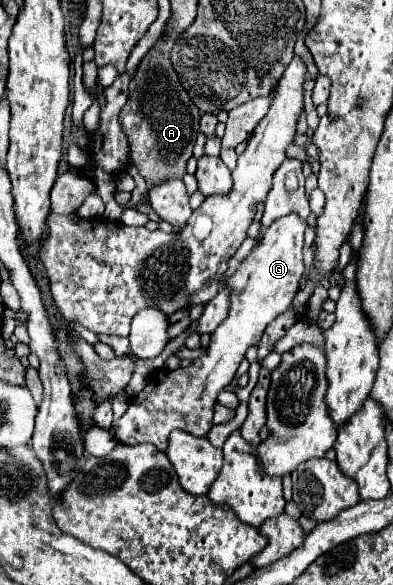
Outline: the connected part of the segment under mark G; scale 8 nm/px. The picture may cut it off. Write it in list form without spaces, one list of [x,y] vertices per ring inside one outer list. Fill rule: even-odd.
[[[291,214],[277,218],[265,230],[263,240],[249,252],[233,276],[225,282],[225,286],[231,290],[229,312],[211,334],[207,352],[195,358],[187,368],[153,372],[145,388],[137,396],[129,398],[127,412],[115,420],[113,436],[117,442],[131,446],[149,442],[165,452],[171,430],[183,430],[193,436],[205,436],[209,432],[213,426],[213,406],[217,394],[233,380],[247,348],[259,344],[265,326],[291,306],[291,300],[299,290],[301,278],[305,274],[301,254],[305,228],[307,222],[297,214]]]

